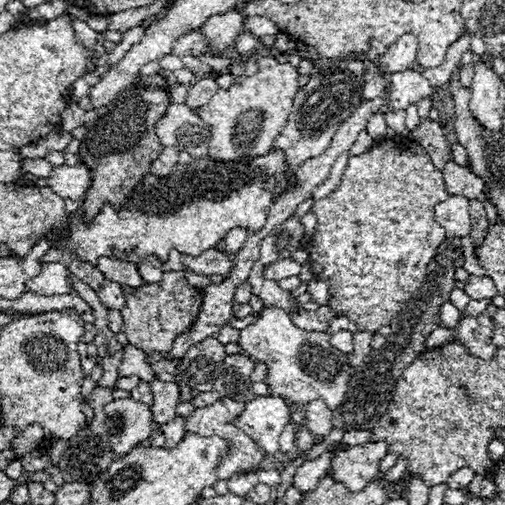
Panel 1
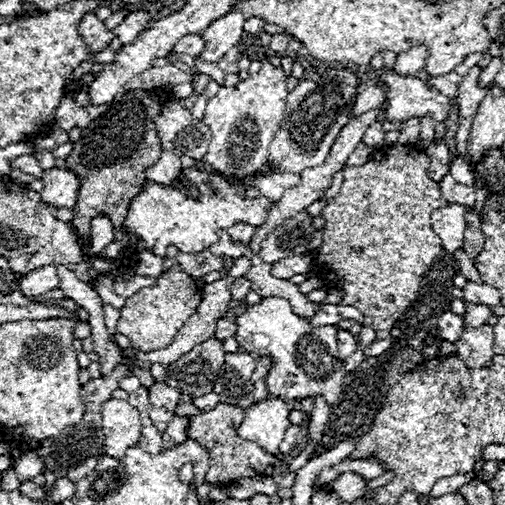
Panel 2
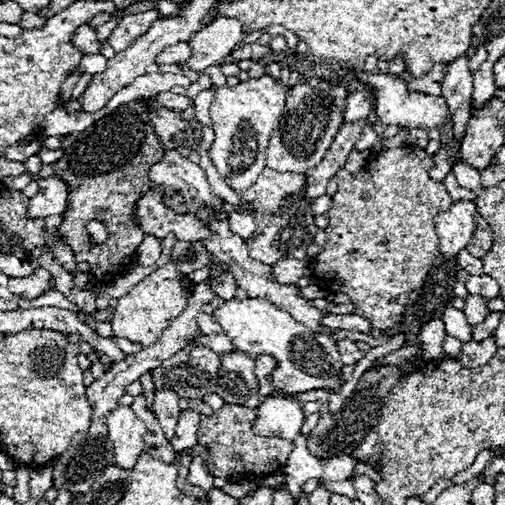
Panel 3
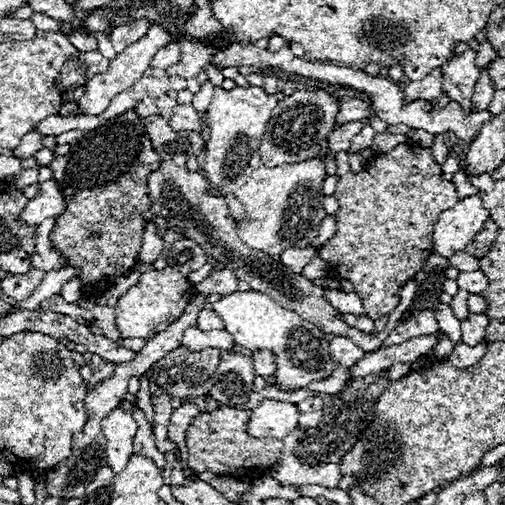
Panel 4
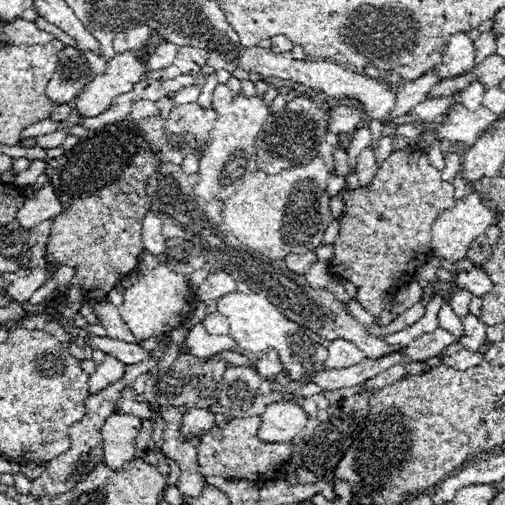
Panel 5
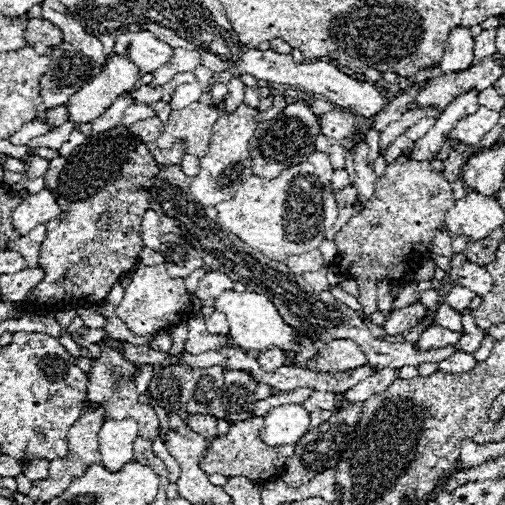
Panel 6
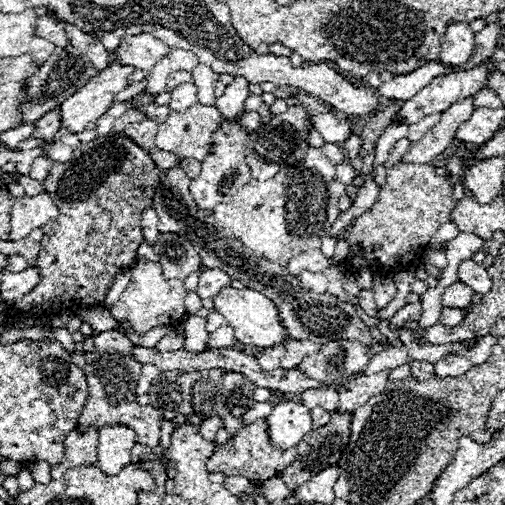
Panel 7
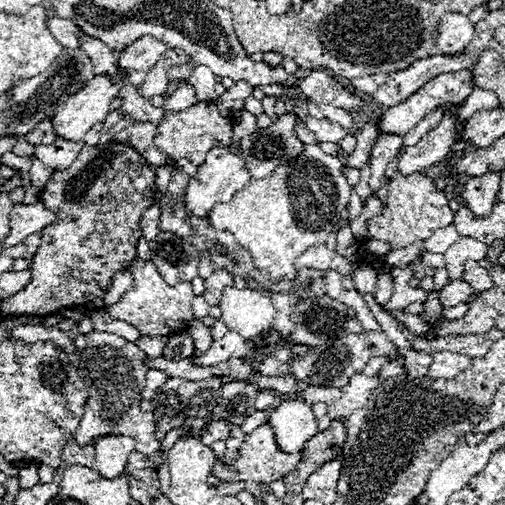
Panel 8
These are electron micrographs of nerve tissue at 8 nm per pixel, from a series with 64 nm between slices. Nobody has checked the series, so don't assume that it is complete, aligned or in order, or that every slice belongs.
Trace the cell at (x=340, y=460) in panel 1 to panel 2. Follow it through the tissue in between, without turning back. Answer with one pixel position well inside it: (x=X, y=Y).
(x=350, y=487)

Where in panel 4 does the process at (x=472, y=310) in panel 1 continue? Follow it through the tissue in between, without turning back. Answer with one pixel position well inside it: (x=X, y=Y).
(x=459, y=302)

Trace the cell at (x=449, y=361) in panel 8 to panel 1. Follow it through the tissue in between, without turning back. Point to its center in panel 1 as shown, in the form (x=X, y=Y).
(x=476, y=333)

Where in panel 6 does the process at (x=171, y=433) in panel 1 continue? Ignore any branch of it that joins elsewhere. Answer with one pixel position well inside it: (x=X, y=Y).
(x=206, y=426)

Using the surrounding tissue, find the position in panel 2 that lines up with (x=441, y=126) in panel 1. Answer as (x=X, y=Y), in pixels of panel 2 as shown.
(x=442, y=133)

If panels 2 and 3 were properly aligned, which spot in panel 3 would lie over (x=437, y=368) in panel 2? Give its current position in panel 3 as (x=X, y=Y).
(x=440, y=367)

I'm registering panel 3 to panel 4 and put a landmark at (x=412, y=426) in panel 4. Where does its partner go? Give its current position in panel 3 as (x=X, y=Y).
(x=412, y=427)

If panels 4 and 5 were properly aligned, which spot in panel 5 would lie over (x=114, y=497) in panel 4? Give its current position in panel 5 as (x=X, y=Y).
(x=116, y=495)

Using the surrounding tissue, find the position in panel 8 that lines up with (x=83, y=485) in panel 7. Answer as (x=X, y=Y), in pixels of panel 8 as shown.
(x=84, y=484)

